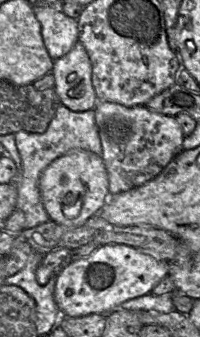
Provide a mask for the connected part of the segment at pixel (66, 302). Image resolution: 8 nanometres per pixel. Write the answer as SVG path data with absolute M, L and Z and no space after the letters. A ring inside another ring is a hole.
M102 245L89 257L72 261L57 275L54 298L66 317L107 314L125 301L150 294L167 275L166 262L127 245Z

